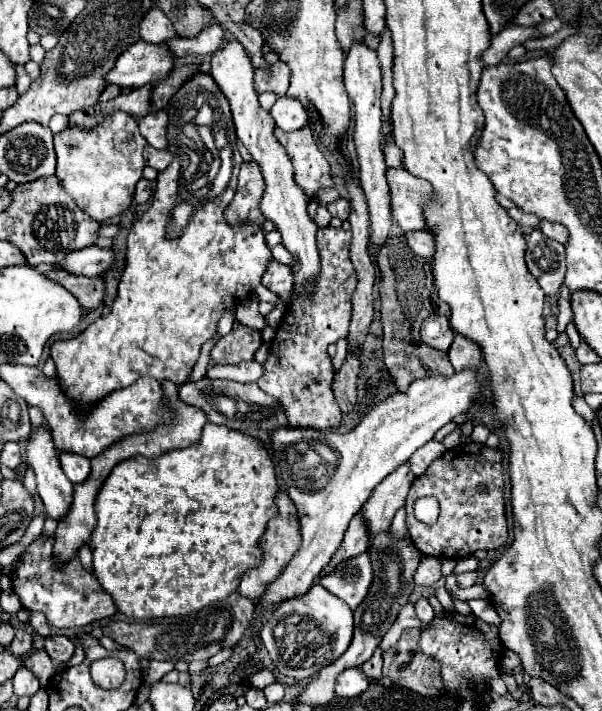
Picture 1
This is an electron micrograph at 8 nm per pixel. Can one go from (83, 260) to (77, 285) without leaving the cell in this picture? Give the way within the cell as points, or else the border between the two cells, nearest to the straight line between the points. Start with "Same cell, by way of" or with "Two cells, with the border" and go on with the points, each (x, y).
Two cells, with the border (60, 269), (66, 270), (67, 272), (72, 272), (76, 275), (90, 277), (102, 276)

